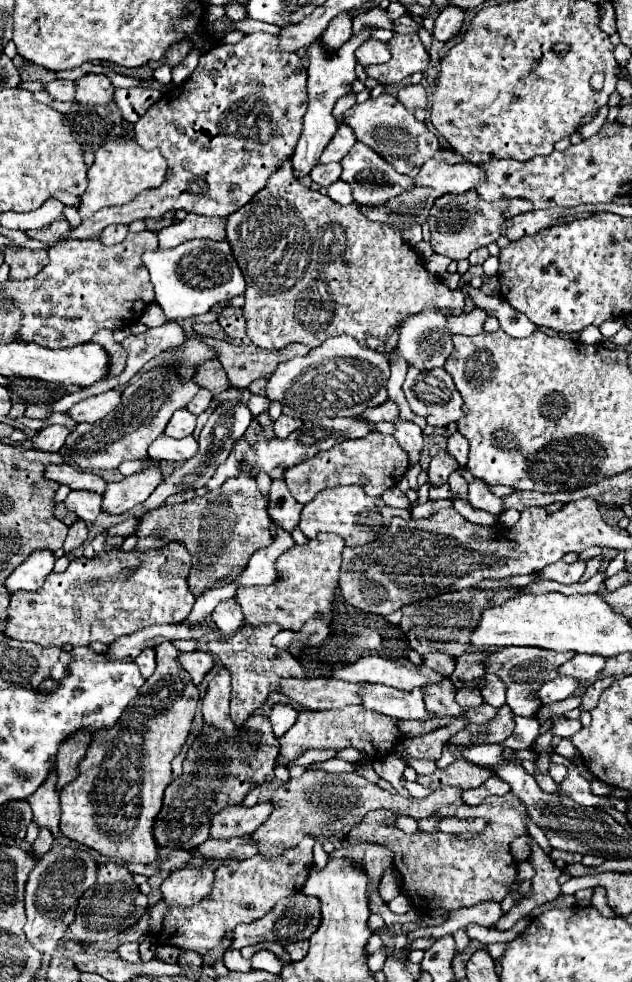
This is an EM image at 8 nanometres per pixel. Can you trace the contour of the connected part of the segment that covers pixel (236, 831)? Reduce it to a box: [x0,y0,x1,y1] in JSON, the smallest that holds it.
[211,802,271,838]

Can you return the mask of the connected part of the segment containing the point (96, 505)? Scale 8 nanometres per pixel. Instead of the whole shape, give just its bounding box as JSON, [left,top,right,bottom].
[65,490,101,524]

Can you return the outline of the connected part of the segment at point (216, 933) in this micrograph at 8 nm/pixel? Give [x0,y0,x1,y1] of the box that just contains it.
[147,836,313,954]

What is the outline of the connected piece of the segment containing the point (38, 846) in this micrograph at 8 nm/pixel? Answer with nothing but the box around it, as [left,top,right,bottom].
[33,828,53,858]

